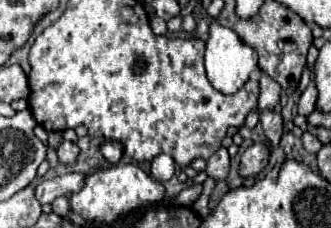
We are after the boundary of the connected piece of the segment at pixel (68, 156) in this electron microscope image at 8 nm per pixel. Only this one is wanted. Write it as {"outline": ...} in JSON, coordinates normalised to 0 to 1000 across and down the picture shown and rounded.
{"outline":[[[193,614],[181,632],[181,649],[175,649],[175,702],[187,719],[224,719],[236,675],[242,675],[242,649],[224,623],[205,623],[205,614]]]}

